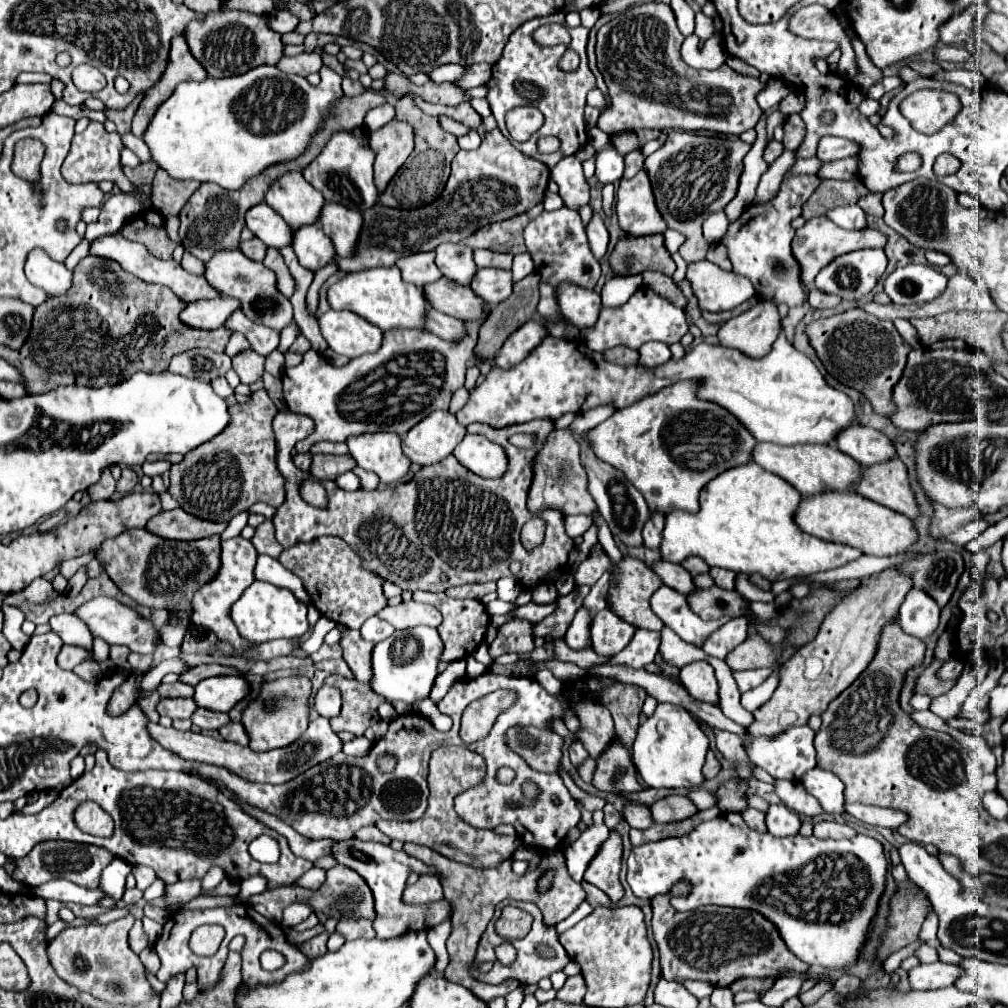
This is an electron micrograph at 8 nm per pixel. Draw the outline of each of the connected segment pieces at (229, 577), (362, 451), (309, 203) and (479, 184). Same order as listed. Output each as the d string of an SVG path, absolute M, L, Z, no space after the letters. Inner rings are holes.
M233 537L229 541L223 541L221 543L221 569L217 577L211 583L203 585L193 597L193 607L195 607L195 613L191 615L193 625L209 627L211 631L219 635L219 639L227 639L231 645L235 645L237 653L241 653L249 643L241 639L241 635L237 633L237 627L233 627L233 619L229 619L229 611L231 611L231 605L241 597L241 593L255 581L253 577L255 561L257 561L257 551L253 551L251 541L243 537Z
M365 433L347 439L347 445L357 465L373 471L381 485L401 481L411 467L411 461L401 451L401 437L395 433Z
M289 173L267 191L265 203L273 207L291 227L303 227L319 221L325 197L313 189L301 173Z
M493 129L475 151L459 151L451 163L451 177L439 197L421 209L399 211L377 203L363 213L363 229L353 257L339 259L339 269L361 271L369 267L393 267L397 259L421 251L433 251L441 243L459 243L487 223L503 221L529 211L543 201L549 167L517 151L509 139Z

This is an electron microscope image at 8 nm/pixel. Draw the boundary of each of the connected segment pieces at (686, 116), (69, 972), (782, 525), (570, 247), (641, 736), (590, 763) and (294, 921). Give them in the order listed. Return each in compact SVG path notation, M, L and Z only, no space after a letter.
M643 3L625 9L615 15L609 23L605 23L597 31L597 67L603 73L603 79L609 87L611 107L601 113L597 127L607 135L615 135L621 131L639 131L639 129L679 129L679 131L715 131L723 135L741 135L747 129L753 129L763 115L757 105L757 95L767 87L759 77L741 75L723 63L717 71L693 69L689 67L681 55L679 47L683 43L683 35L677 29L675 13L665 3Z
M127 915L123 919L111 921L107 925L85 925L85 927L65 927L49 945L47 957L55 973L69 985L85 991L101 1001L117 1005L133 1005L153 999L155 989L151 987L145 967L137 953L131 951L127 943L129 929L135 917Z
M755 461L733 467L717 475L701 491L699 513L671 511L667 515L661 557L671 563L683 563L687 557L701 557L709 567L723 567L745 575L759 573L775 583L829 571L863 555L855 547L829 543L801 531L795 521L801 499L801 493L791 483L765 471Z
M567 207L551 213L543 211L525 227L525 245L535 261L535 271L541 275L543 283L549 283L555 289L561 283L575 283L583 289L595 289L601 277L601 265L589 249L585 227L577 211L571 211Z
M659 703L653 717L639 725L633 745L633 761L649 787L657 789L695 789L705 781L703 765L709 739L697 725L697 721L683 707L671 703Z
M589 757L589 759L587 759L587 761L577 769L577 773L581 775L581 779L583 779L585 783L589 783L589 785L591 785L591 781L593 781L595 765L597 765L597 763L595 763L595 759L593 759L593 757Z
M291 903L285 911L283 911L283 927L291 929L295 925L299 925L301 921L305 921L311 915L311 907L305 903Z

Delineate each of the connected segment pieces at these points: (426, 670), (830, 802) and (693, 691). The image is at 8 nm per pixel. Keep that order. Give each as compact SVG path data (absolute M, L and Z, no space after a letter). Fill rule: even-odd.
M413 627L409 631L395 631L389 639L381 641L373 649L373 679L371 687L377 695L383 695L387 701L403 701L413 705L421 699L427 699L435 677L439 675L437 665L441 659L443 643L435 629L431 627Z
M815 767L801 777L801 783L807 789L807 793L811 793L815 799L819 799L819 805L823 807L823 811L827 815L845 813L843 783L837 775Z
M693 661L685 667L681 667L679 677L681 677L685 689L689 691L689 695L693 695L695 699L719 703L715 671L707 661Z

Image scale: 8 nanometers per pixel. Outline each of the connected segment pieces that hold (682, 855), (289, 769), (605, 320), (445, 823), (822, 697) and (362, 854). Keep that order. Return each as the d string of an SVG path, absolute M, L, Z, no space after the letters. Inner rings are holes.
M723 813L713 821L697 825L683 837L669 837L633 847L627 859L627 881L635 897L653 899L655 895L665 895L679 879L685 877L693 883L693 891L689 897L671 897L671 905L677 911L691 911L701 905L725 905L759 911L777 925L783 941L799 959L827 971L847 969L861 959L861 949L885 893L887 871L889 859L885 849L869 835L857 835L841 841L801 835L779 839L771 833L757 833L749 829L739 813Z
M325 717L313 719L309 723L307 731L289 747L281 747L277 751L265 751L265 753L255 753L249 747L241 747L239 743L233 743L233 741L223 741L223 739L215 739L215 737L203 735L203 733L193 733L193 731L177 731L173 727L163 727L159 723L149 723L149 733L165 749L179 753L185 759L221 765L221 767L235 771L243 779L251 779L257 783L275 783L275 785L291 781L293 777L301 775L309 767L331 759L335 753L339 753L343 749L343 741L339 739L337 733L333 733L329 719L325 719Z
M641 287L637 289L631 299L619 309L601 309L601 317L595 327L581 329L581 341L591 351L605 351L617 345L625 345L629 349L639 349L647 341L661 341L667 345L677 343L687 333L687 321L683 309L673 307L667 299L661 299L653 289Z
M439 747L433 751L431 761L429 761L429 783L430 795L428 807L425 815L415 821L391 821L379 820L377 827L391 837L392 840L419 843L419 845L429 845L435 851L447 855L453 861L467 863L473 867L497 867L503 859L513 855L517 845L521 843L517 837L505 837L505 835L495 835L493 831L483 831L475 829L467 823L463 823L455 811L453 811L453 799L461 791L467 791L469 787L477 787L485 779L485 761L479 753L473 753L463 747Z
M881 571L867 577L853 595L845 597L821 623L817 637L803 645L791 659L779 665L779 687L773 697L759 707L755 723L749 727L751 735L777 735L793 725L807 725L811 715L821 715L829 701L833 701L841 691L845 691L873 661L877 653L877 641L885 625L897 619L897 611L911 591L911 579L897 571ZM819 657L823 661L823 671L815 681L805 679L805 659Z
M347 839L347 841L337 841L333 845L333 857L345 865L355 869L371 887L373 897L375 897L375 911L377 917L373 921L373 929L377 931L379 939L391 939L409 931L429 931L433 927L437 927L439 923L451 919L453 915L453 907L449 905L449 901L443 897L437 903L427 903L427 905L407 905L401 899L401 893L405 889L405 883L409 879L411 873L417 875L431 875L437 877L439 881L443 881L445 877L435 869L429 867L427 863L421 863L421 859L401 851L395 851L391 845L383 845L383 843L373 843L373 841L361 841L361 839Z

